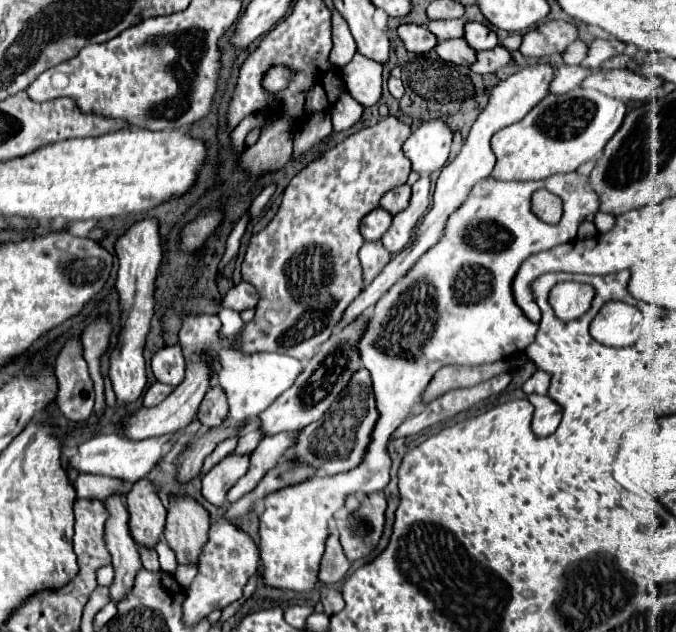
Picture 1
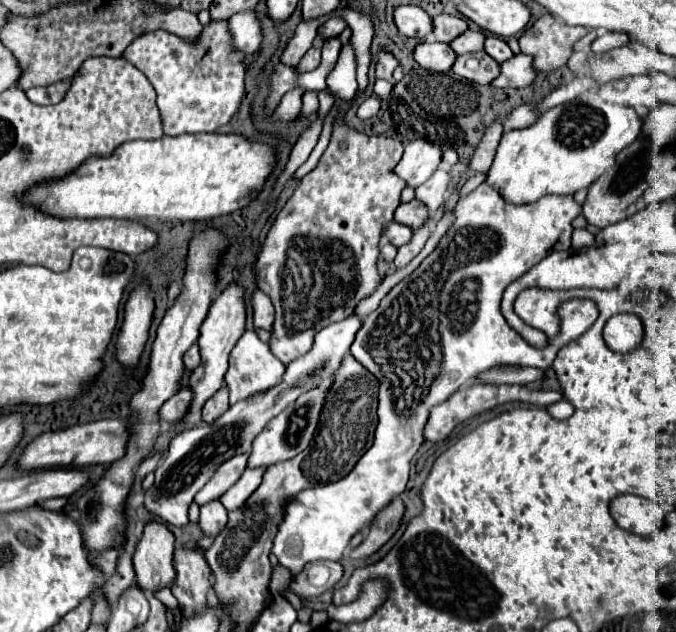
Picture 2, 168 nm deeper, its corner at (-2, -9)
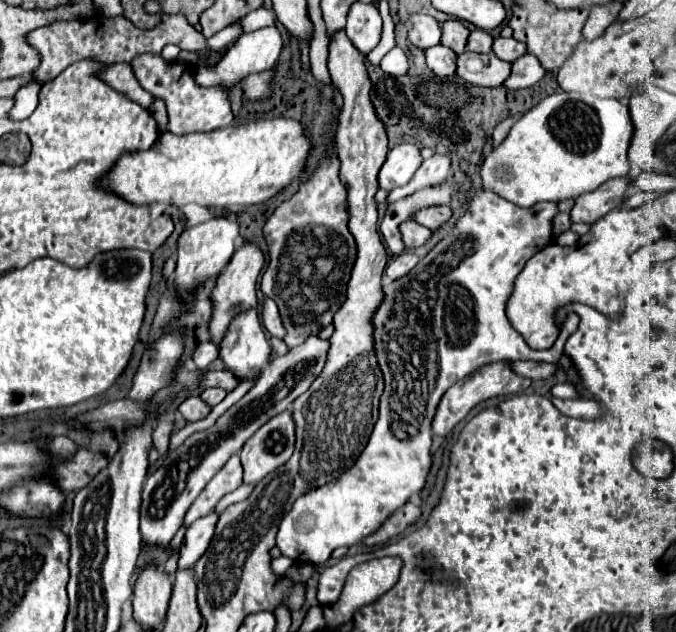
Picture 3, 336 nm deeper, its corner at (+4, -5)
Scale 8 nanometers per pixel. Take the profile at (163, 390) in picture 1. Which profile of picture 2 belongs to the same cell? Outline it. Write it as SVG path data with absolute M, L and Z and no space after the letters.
M184 387L178 395L174 395L174 399L168 399L168 403L164 403L162 419L170 423L182 421L190 409L190 403L192 403L192 391Z

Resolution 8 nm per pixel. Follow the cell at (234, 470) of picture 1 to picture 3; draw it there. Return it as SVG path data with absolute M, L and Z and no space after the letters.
M212 511L210 515L204 515L200 519L196 519L188 531L186 537L180 545L180 559L178 559L178 567L180 569L188 569L194 567L194 563L204 555L204 551L210 545L210 539L214 535L214 527L218 521L218 513Z

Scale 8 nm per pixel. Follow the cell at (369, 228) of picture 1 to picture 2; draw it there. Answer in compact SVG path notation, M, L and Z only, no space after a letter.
M390 223L390 227L384 231L384 237L386 239L390 239L390 243L394 243L396 247L402 247L402 245L406 245L410 239L412 239L412 229L410 227L406 227L406 225L402 225L402 223Z

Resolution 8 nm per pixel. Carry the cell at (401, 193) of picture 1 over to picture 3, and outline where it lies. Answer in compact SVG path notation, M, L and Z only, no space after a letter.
M436 205L436 207L428 207L428 209L420 209L416 211L416 215L412 217L416 223L428 227L428 229L438 229L442 223L446 223L450 219L452 211L450 207L442 207L442 205Z

